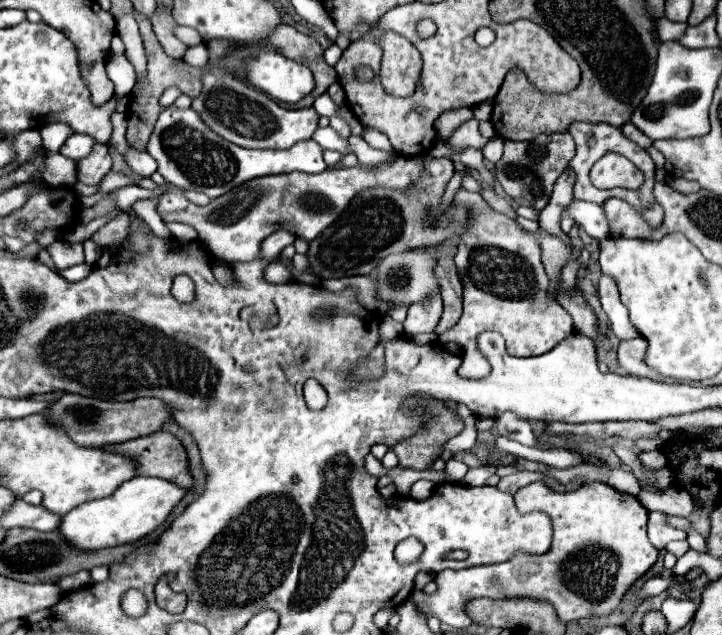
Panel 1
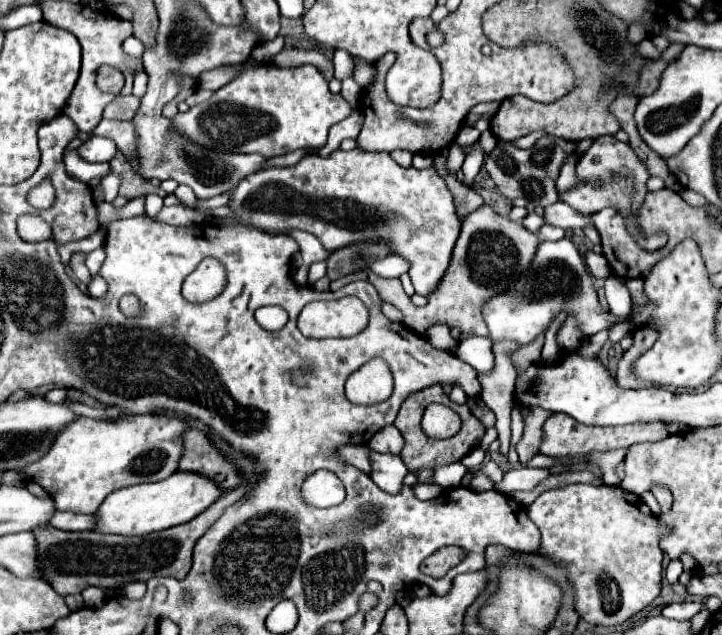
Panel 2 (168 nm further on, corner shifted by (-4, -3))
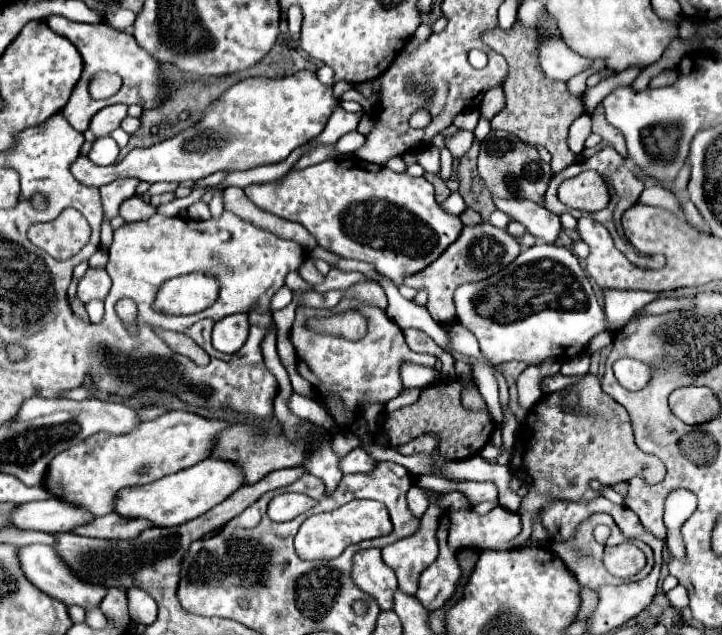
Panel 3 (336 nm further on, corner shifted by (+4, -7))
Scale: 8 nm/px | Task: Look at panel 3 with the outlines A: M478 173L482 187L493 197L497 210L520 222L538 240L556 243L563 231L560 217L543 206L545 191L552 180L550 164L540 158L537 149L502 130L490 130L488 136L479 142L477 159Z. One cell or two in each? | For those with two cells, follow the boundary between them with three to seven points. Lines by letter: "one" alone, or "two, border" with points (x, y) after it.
A: two, border (493, 197), (527, 198), (542, 206)

